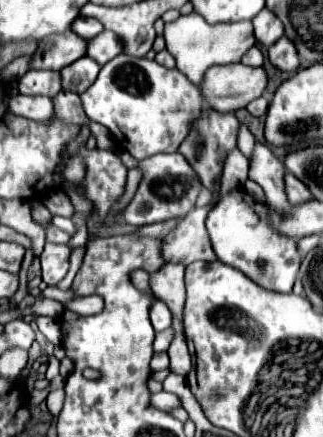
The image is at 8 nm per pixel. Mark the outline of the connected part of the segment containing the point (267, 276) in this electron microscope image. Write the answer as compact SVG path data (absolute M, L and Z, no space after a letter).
M234 189L228 193L214 211L206 217L206 229L210 233L212 247L218 259L238 271L248 279L278 293L290 293L298 275L300 255L296 241L278 233L268 217L268 207L254 201L244 189Z

